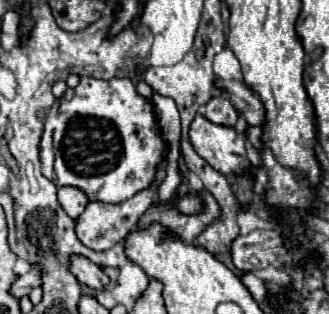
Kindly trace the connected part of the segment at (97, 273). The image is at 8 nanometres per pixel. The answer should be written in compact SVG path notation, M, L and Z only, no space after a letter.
M71 257L71 271L93 291L103 291L109 285L109 277L103 273L103 269L85 257Z

